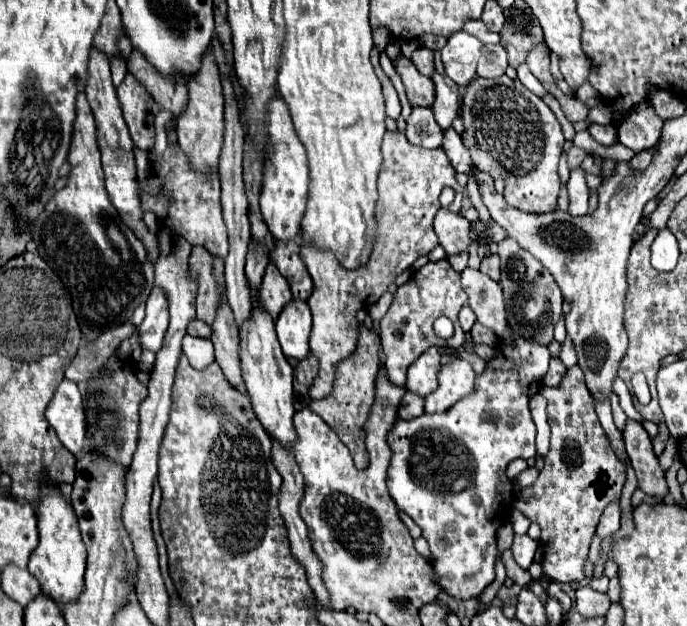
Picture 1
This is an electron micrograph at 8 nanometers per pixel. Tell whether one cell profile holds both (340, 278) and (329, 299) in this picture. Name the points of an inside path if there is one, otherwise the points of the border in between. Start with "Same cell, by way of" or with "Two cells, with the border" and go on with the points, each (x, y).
Same cell, by way of (335, 281)

